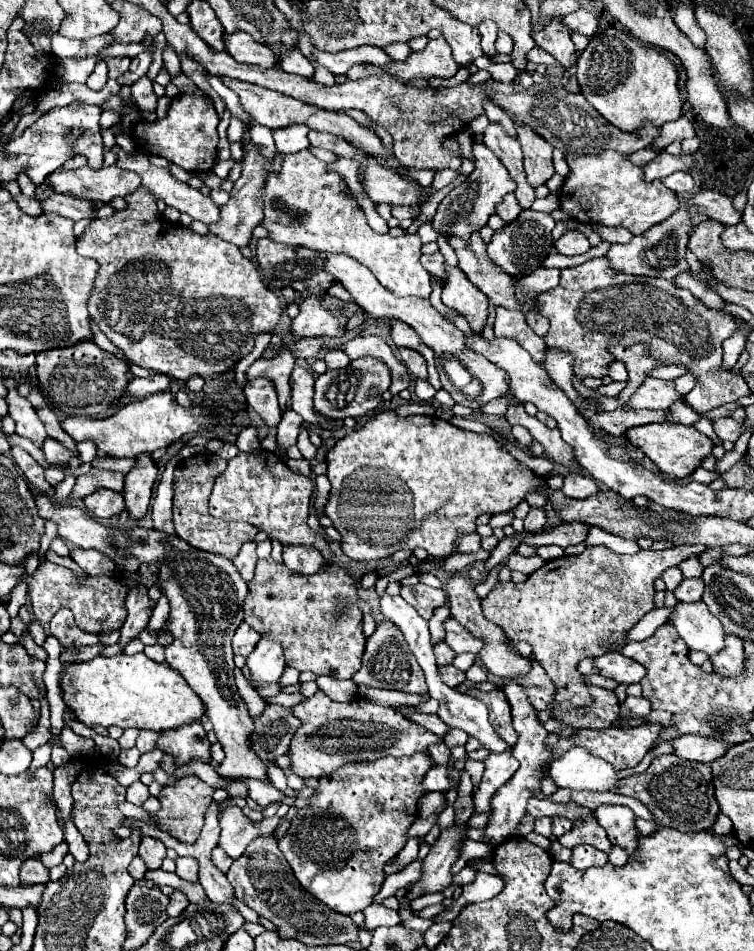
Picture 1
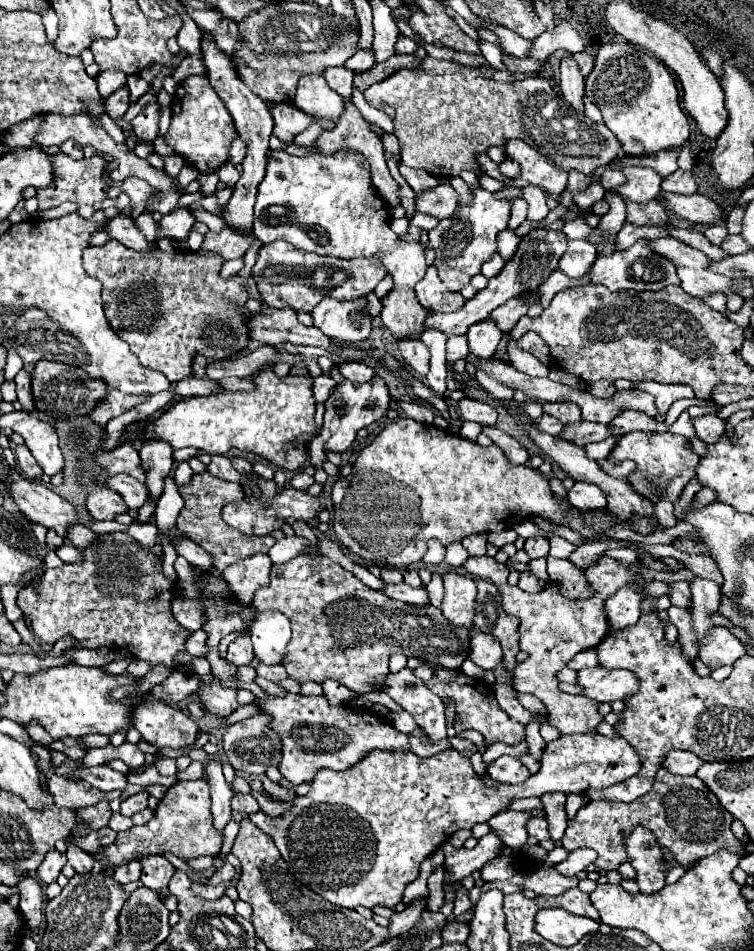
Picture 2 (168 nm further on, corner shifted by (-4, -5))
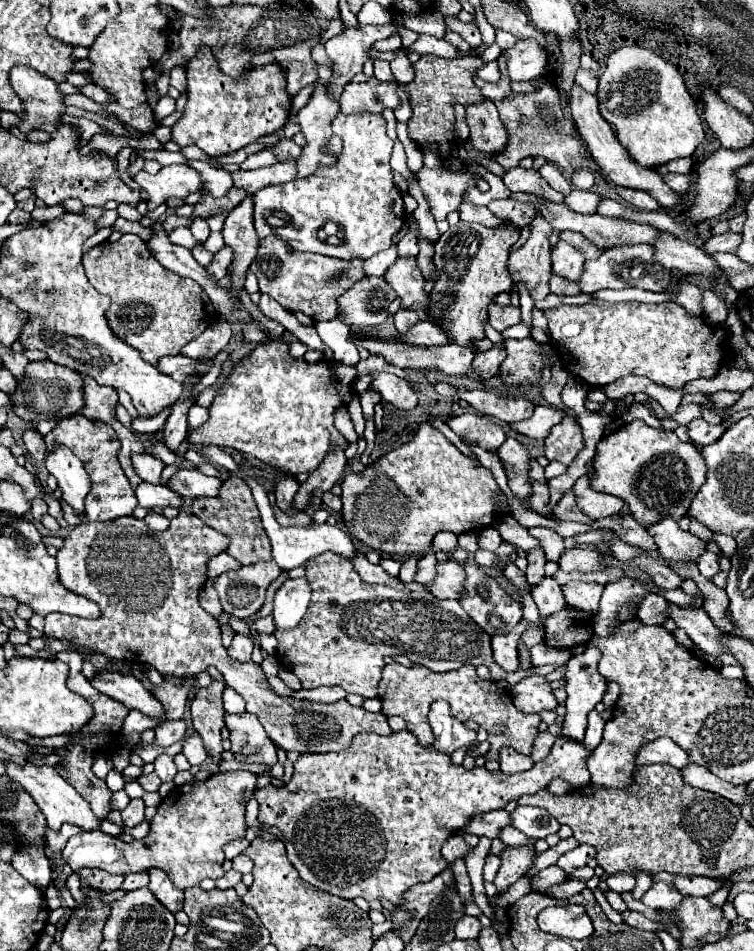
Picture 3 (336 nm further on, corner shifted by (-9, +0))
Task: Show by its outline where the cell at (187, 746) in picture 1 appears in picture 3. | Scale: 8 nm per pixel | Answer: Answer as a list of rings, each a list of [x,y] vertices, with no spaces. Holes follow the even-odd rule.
[[[97,671],[95,677],[91,679],[91,685],[107,695],[117,699],[119,703],[127,705],[129,709],[137,709],[145,715],[155,715],[165,721],[165,709],[163,705],[145,691],[143,683],[137,681],[133,675],[121,675],[115,671]]]

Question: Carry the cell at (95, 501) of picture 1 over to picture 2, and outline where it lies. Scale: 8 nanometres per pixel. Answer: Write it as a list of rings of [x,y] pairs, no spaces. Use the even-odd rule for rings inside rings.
[[[92,488],[86,498],[86,508],[94,520],[114,520],[128,510],[122,496],[108,488]]]

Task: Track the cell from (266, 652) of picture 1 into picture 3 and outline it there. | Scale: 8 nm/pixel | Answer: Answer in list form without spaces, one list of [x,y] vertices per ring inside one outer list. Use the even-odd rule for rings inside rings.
[[[305,577],[287,579],[275,595],[275,607],[273,607],[275,627],[283,629],[295,627],[303,619],[309,601],[311,601],[311,587],[307,579]]]

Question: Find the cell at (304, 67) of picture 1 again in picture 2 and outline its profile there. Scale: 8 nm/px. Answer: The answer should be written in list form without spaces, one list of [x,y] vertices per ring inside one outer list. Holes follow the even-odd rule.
[[[306,74],[302,80],[298,80],[294,104],[304,112],[316,114],[322,120],[322,126],[330,124],[330,128],[334,128],[336,120],[344,112],[342,96],[330,90],[324,76],[320,74]]]

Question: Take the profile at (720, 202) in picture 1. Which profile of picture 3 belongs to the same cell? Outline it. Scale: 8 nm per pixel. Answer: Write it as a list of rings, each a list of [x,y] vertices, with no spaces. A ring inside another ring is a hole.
[[[573,85],[573,91],[571,91],[571,115],[573,115],[573,121],[581,133],[581,137],[585,139],[587,147],[589,147],[589,153],[591,157],[595,159],[595,163],[599,165],[599,173],[603,175],[605,181],[613,183],[613,185],[619,185],[619,187],[629,187],[629,189],[639,189],[639,191],[645,191],[649,193],[651,197],[655,197],[659,201],[661,207],[673,207],[679,203],[679,195],[671,193],[669,187],[663,183],[661,175],[653,169],[645,169],[641,167],[639,163],[635,163],[627,151],[623,151],[623,145],[617,143],[615,139],[615,133],[611,131],[611,125],[601,117],[599,109],[597,109],[597,97],[583,91],[581,87]]]

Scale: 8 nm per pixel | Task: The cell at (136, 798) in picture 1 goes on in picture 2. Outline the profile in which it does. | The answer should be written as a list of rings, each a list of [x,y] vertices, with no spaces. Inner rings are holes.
[[[138,792],[138,794],[134,794],[134,796],[130,796],[130,798],[126,798],[122,802],[122,810],[120,812],[124,816],[132,816],[132,814],[144,810],[146,806],[148,806],[148,792]]]

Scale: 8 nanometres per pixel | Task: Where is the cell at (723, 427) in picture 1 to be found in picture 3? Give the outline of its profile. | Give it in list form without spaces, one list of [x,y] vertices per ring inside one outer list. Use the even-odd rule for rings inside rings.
[[[695,419],[687,425],[689,439],[699,447],[715,443],[723,433],[725,433],[725,425],[721,425],[721,423],[719,425],[709,425],[703,419]]]

